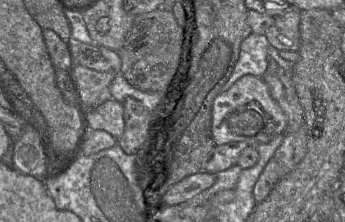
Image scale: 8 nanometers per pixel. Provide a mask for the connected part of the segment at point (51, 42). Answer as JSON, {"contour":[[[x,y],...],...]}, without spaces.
{"contour":[[[42,29],[42,33],[48,54],[55,69],[57,85],[65,99],[70,102],[73,94],[69,86],[71,61],[68,43],[62,40],[53,30]]]}

